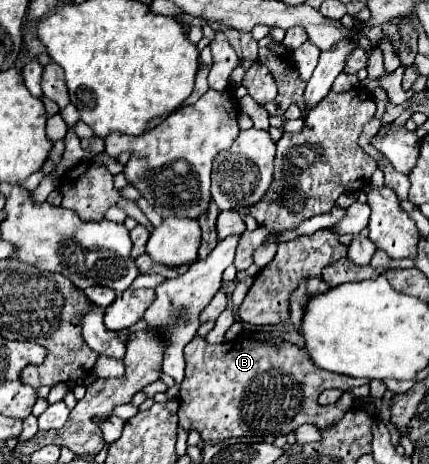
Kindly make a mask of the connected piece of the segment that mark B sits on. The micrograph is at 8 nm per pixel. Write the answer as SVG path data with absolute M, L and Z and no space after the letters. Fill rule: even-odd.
M194 337L184 347L184 359L186 379L184 387L180 387L178 427L198 431L204 443L218 443L242 435L286 435L304 423L328 429L352 407L354 397L346 389L368 383L318 369L306 357L306 351L294 343L264 345L254 339L234 339L210 345L204 337ZM332 387L342 389L344 395L334 405L320 407L318 395Z

